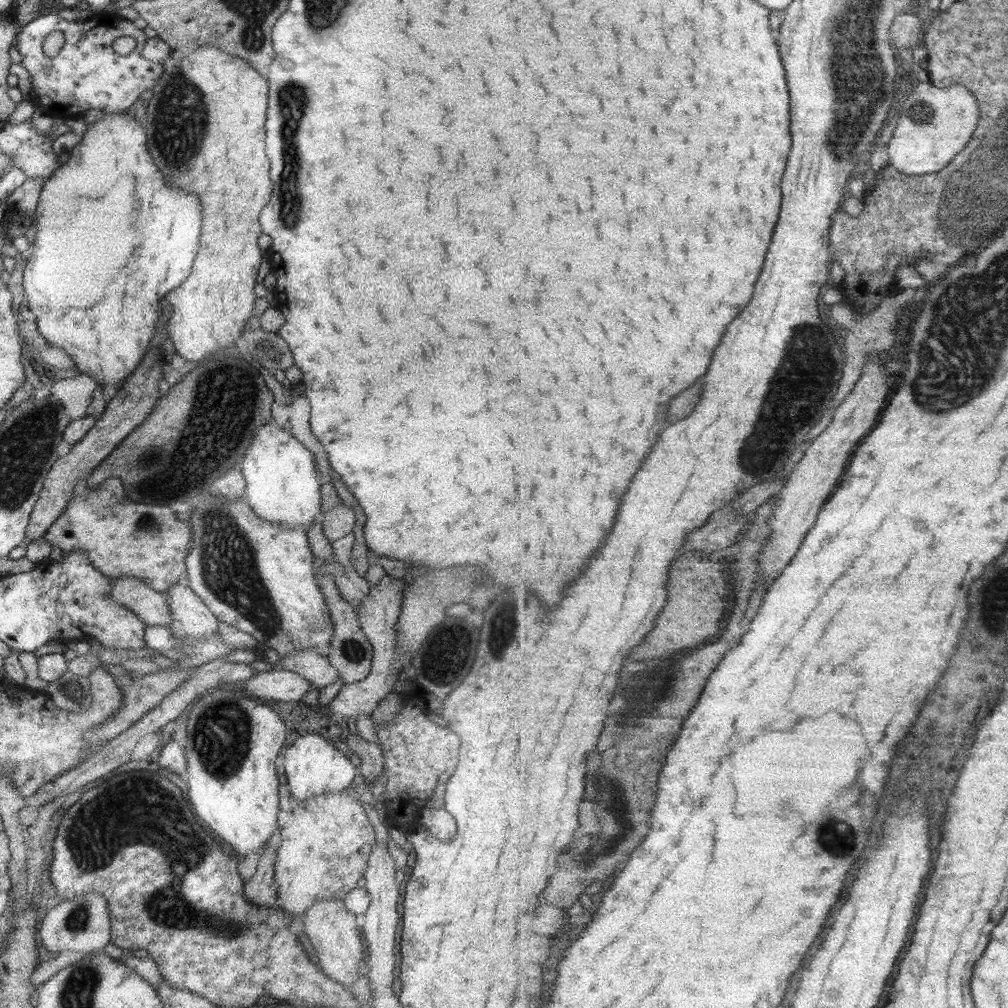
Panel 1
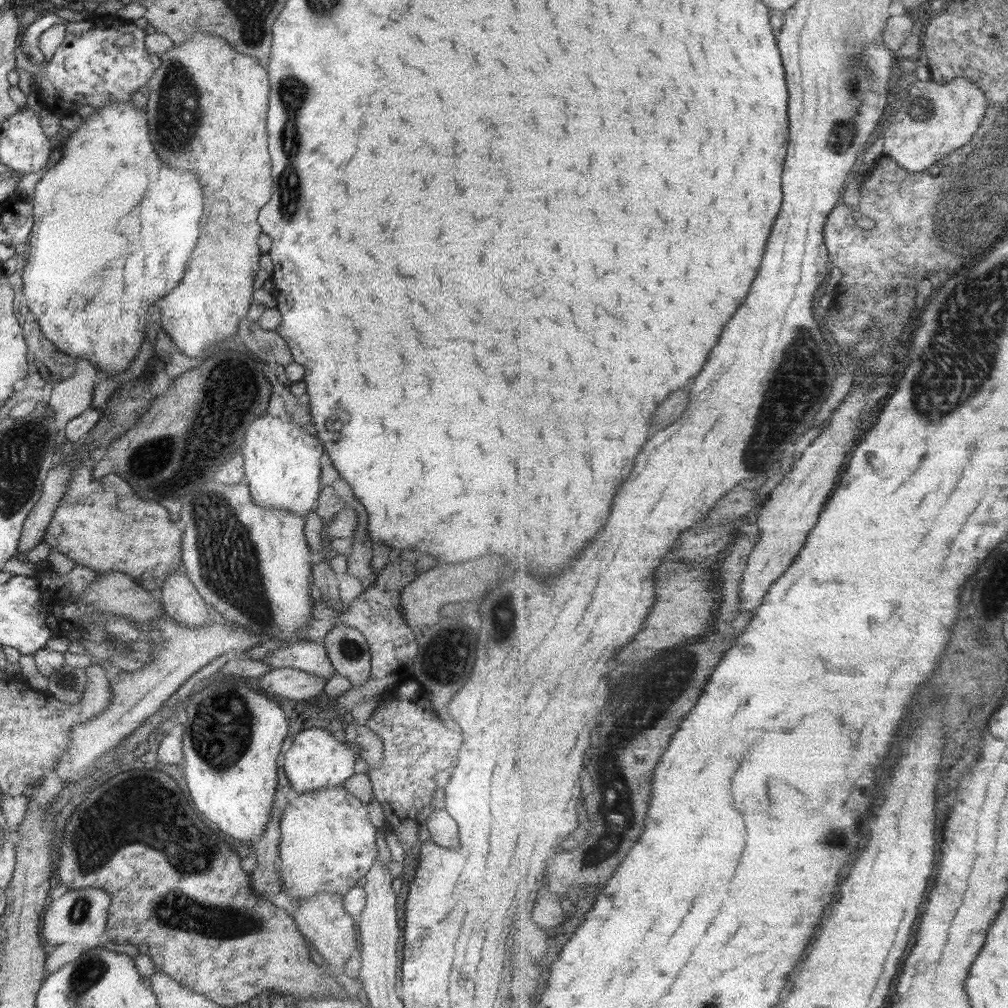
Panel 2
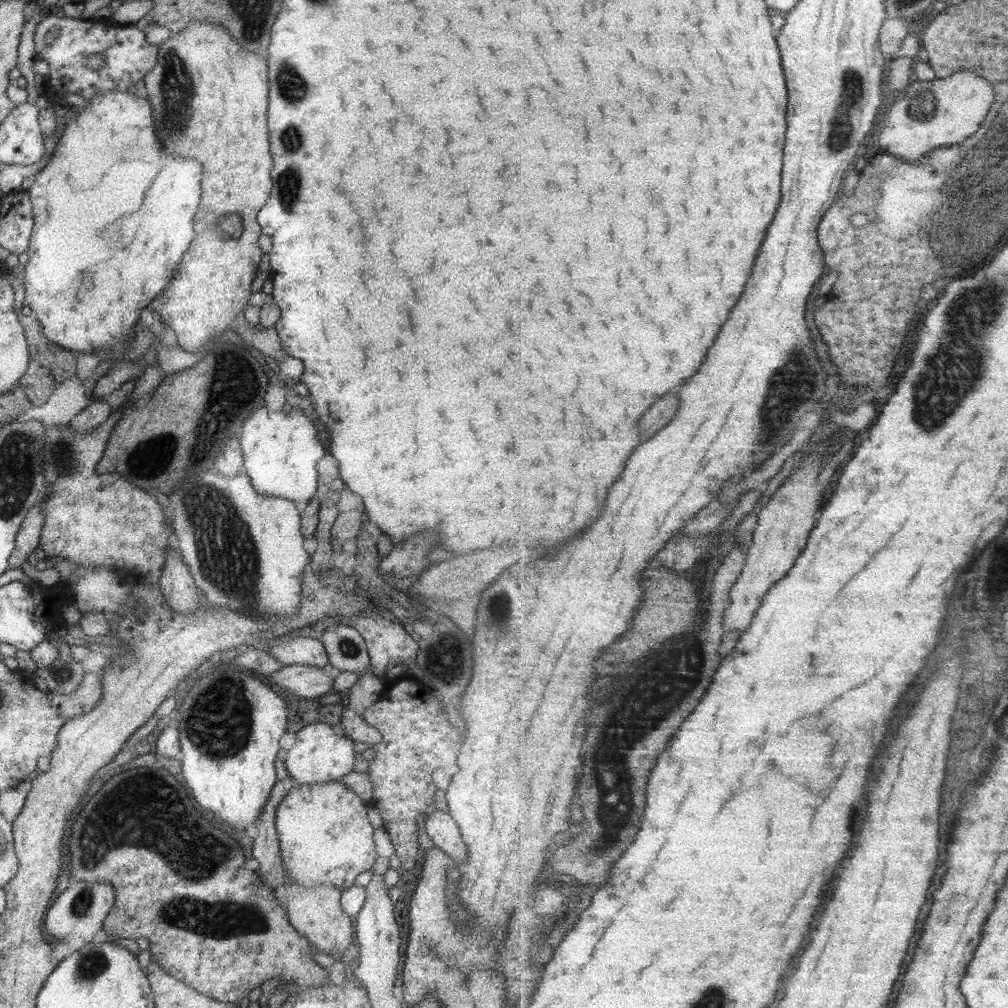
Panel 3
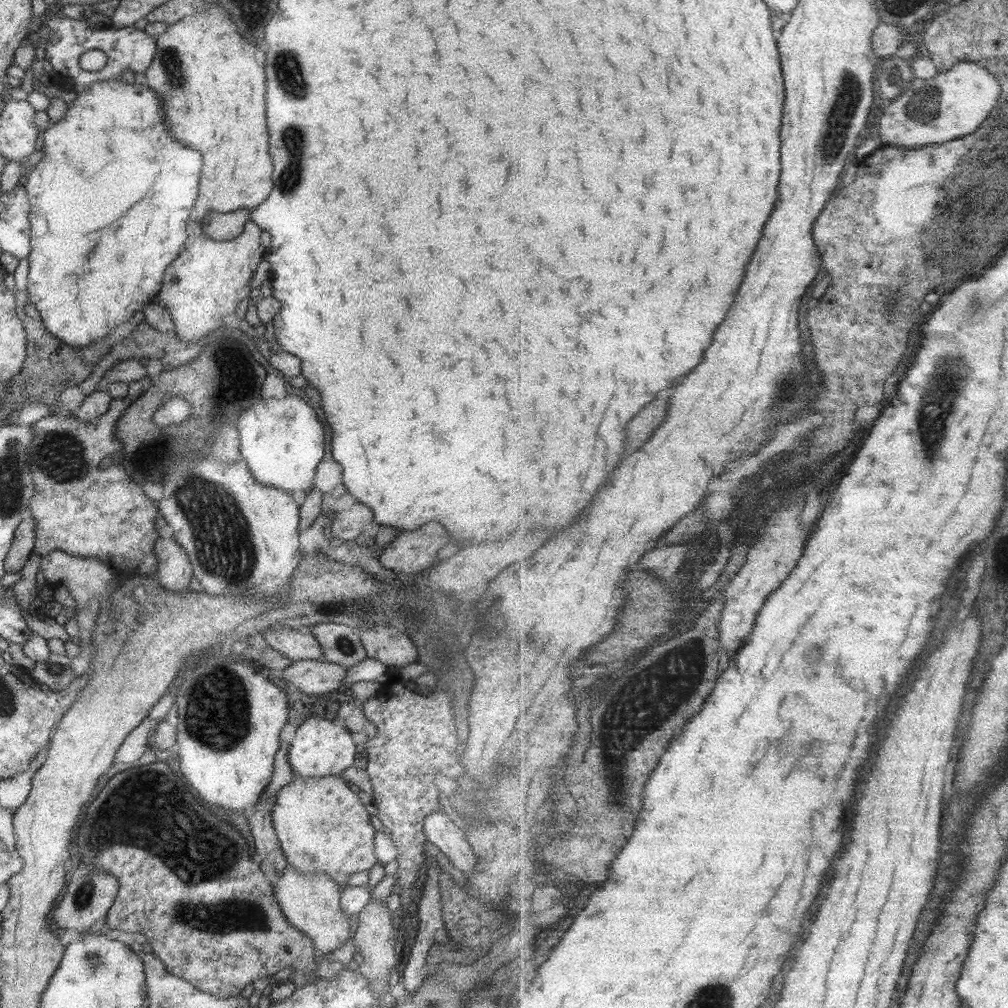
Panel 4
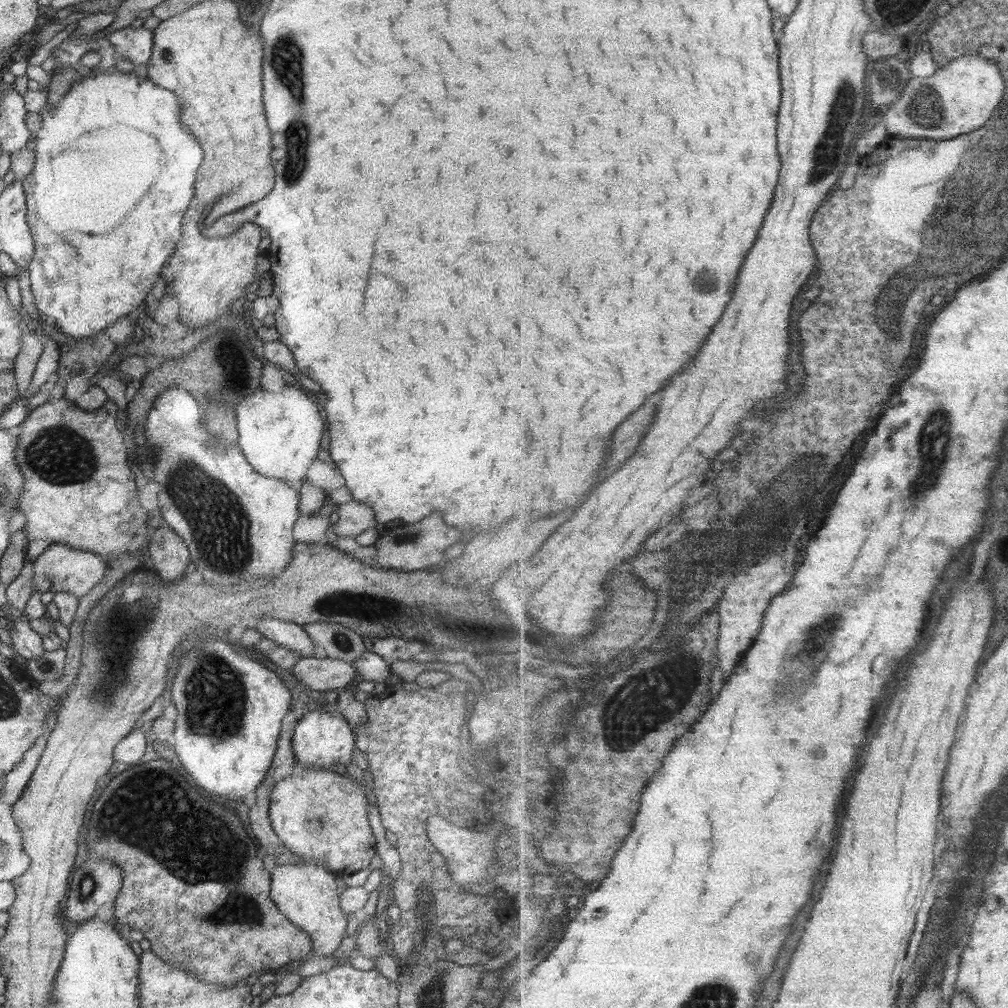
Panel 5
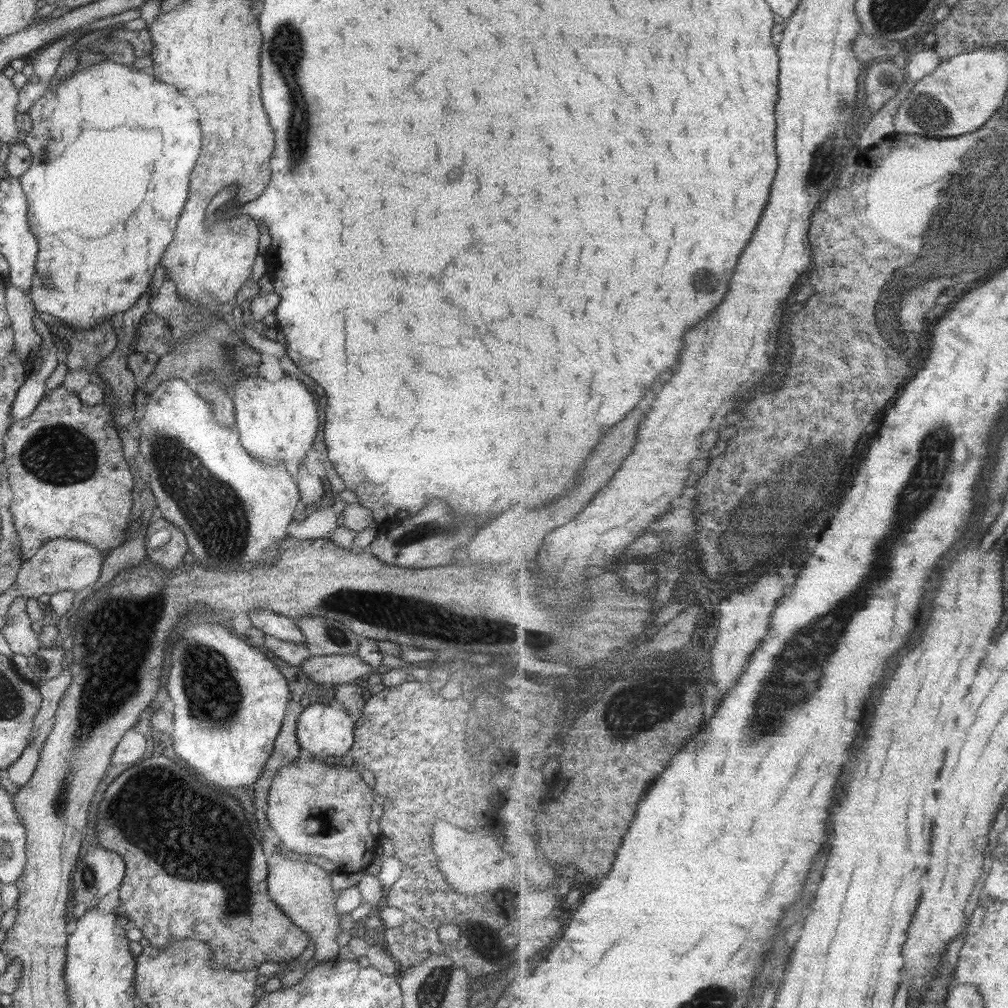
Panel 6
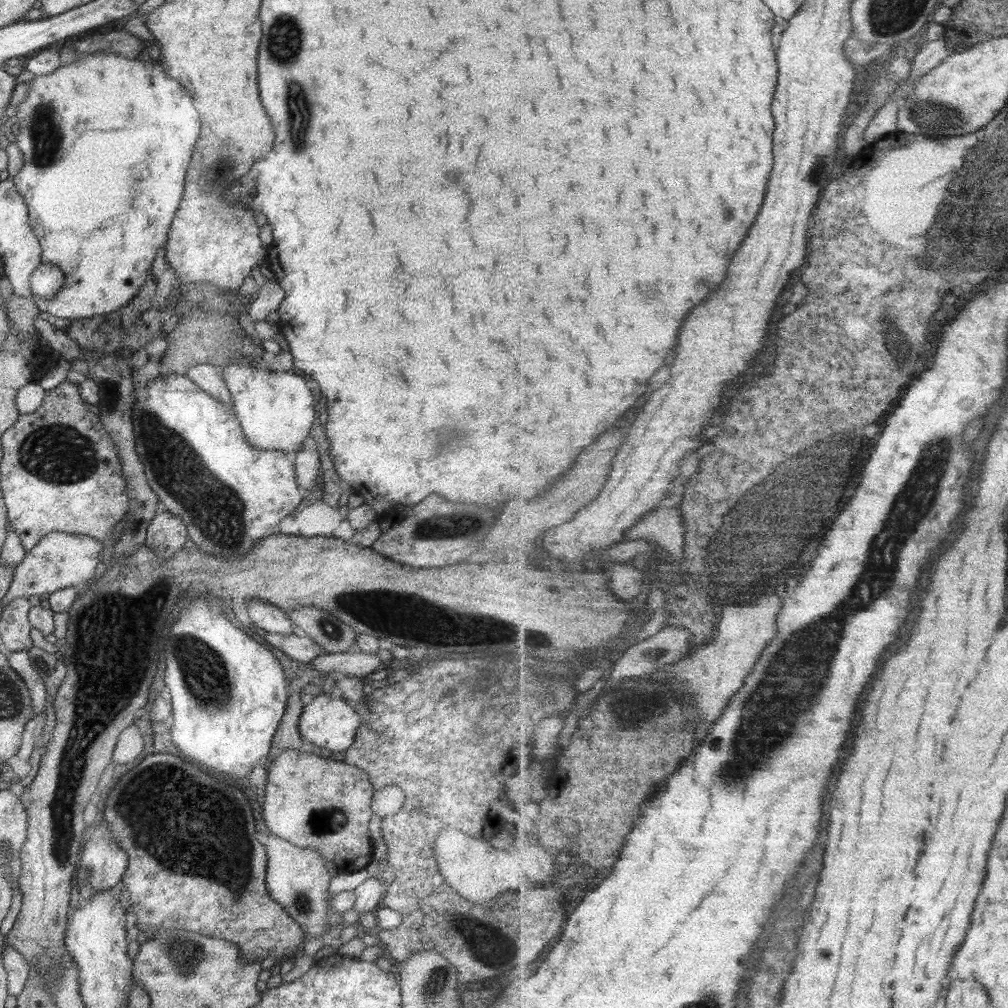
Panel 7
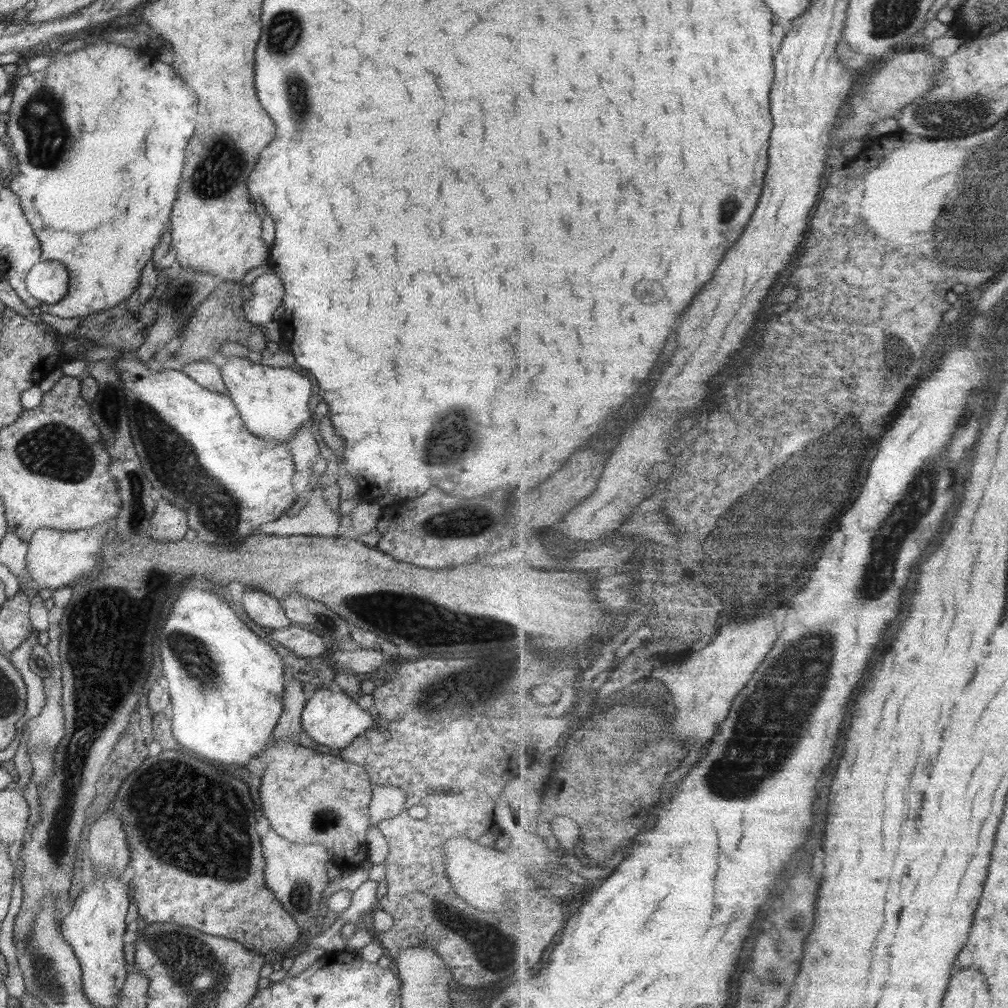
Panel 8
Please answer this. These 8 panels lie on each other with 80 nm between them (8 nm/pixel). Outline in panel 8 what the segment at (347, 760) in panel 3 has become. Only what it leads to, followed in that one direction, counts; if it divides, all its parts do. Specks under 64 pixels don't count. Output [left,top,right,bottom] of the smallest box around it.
[300,689,374,749]

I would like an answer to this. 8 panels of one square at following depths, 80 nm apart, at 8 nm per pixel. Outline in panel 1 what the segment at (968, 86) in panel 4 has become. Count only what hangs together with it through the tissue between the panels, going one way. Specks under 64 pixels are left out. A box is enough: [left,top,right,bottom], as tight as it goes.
[886,81,982,176]

